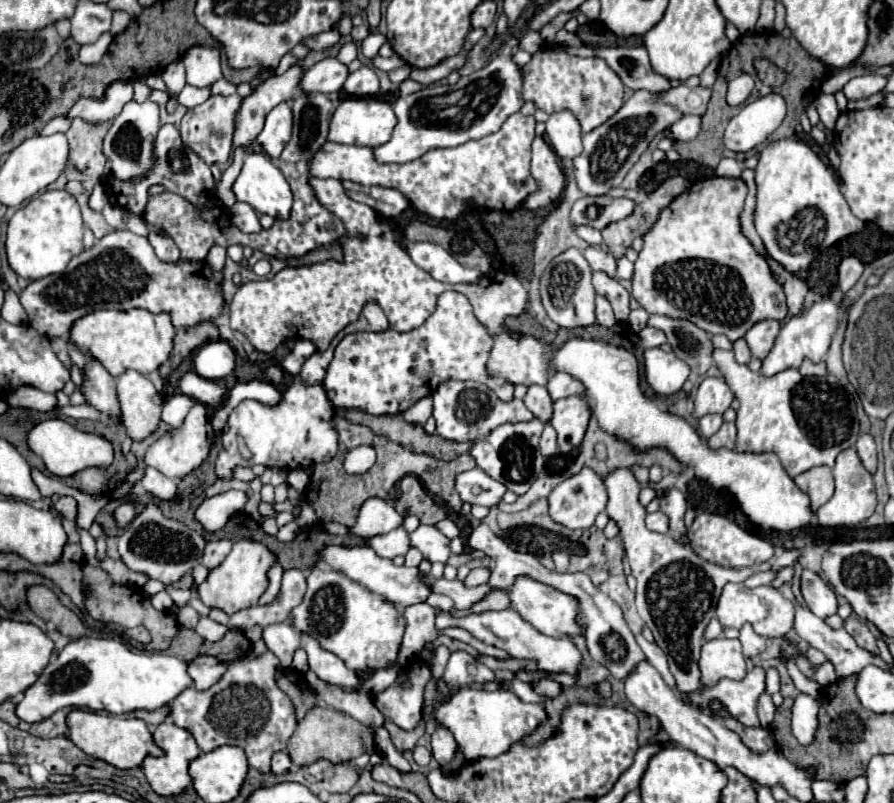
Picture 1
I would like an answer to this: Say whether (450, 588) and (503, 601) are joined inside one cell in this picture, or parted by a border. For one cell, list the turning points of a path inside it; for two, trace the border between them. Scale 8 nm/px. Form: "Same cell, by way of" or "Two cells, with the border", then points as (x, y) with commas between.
Two cells, with the border (456, 609), (470, 610), (476, 603), (483, 600), (489, 592), (494, 591), (494, 589)

